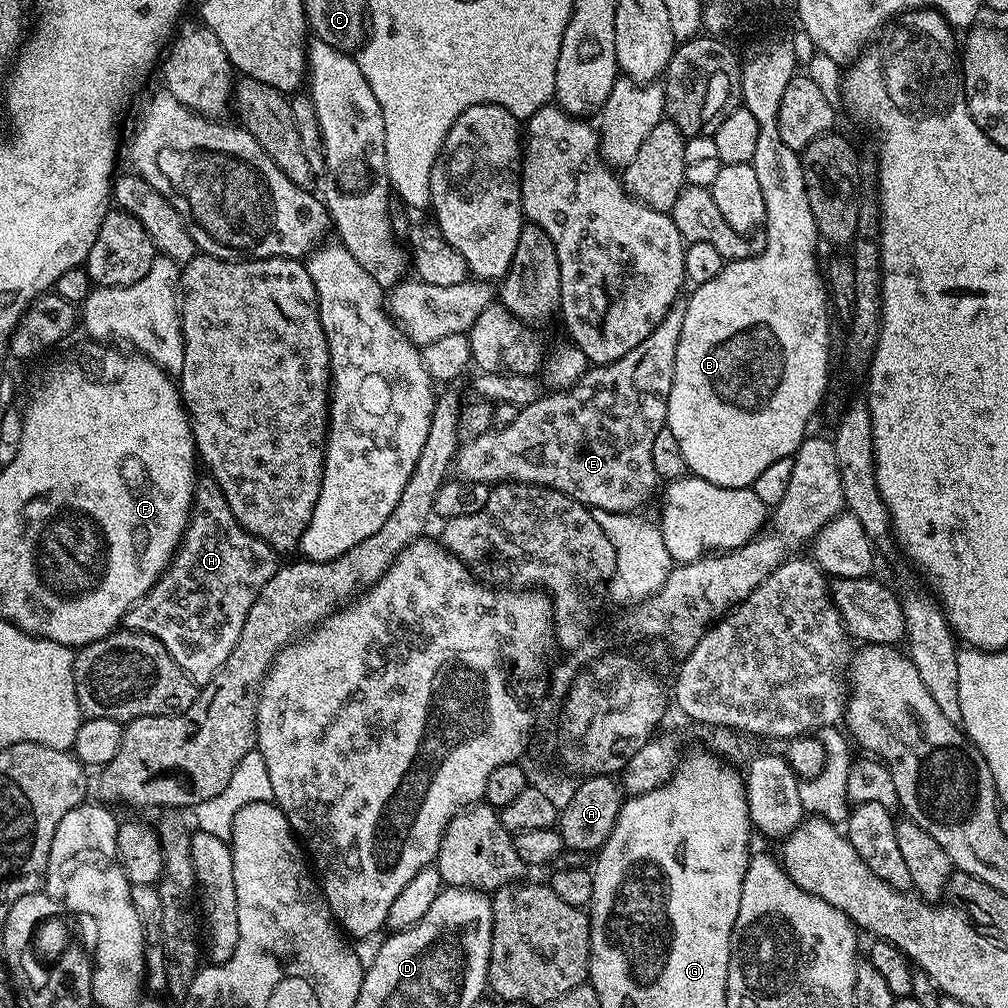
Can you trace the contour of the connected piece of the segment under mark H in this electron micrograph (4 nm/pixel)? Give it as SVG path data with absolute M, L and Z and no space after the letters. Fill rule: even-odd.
M201 475L192 496L188 529L175 556L152 589L128 607L123 627L158 638L184 673L203 686L230 658L254 598L270 582L277 567L278 553L241 526L215 480Z

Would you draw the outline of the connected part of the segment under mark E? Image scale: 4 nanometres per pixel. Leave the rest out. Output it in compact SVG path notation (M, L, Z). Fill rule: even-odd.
M677 302L670 306L666 318L650 333L645 340L638 342L630 354L622 354L609 364L598 364L589 367L581 376L576 379L575 384L567 390L552 390L547 394L541 394L534 402L530 402L524 408L521 408L518 418L514 418L512 424L502 424L493 426L487 432L478 434L473 440L463 441L456 449L456 458L454 461L454 476L457 480L466 482L478 482L495 486L497 484L507 484L515 482L518 484L543 484L545 488L553 488L562 494L572 496L578 503L587 506L589 509L601 508L607 512L627 512L629 514L640 510L640 507L652 496L652 491L658 485L658 477L654 470L654 438L666 427L668 419L668 395L670 386L674 382L674 358L676 357L676 347L678 338L682 338L682 318L684 317L684 304Z

